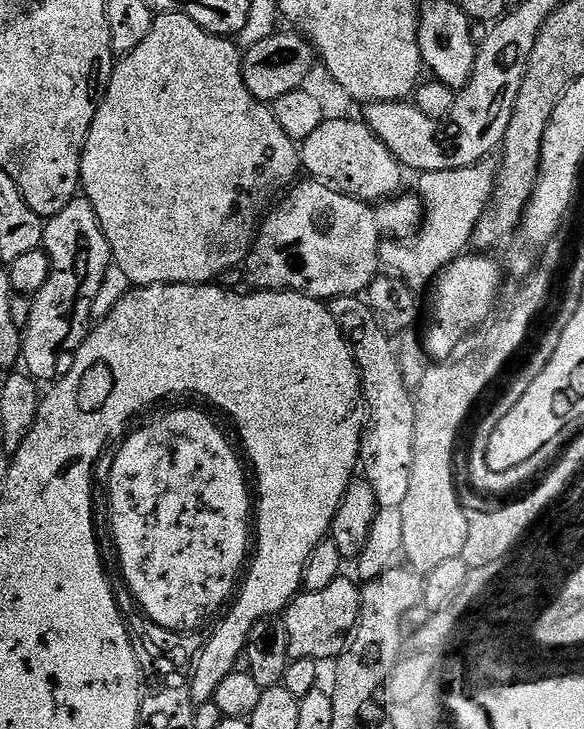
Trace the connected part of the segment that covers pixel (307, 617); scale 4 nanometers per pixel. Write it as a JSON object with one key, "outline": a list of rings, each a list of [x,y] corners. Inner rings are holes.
{"outline":[[[341,578],[330,582],[326,590],[301,591],[294,597],[282,616],[286,634],[290,634],[292,660],[319,662],[341,656],[343,652],[348,651],[356,624],[360,620],[360,588],[357,581],[352,580]]]}

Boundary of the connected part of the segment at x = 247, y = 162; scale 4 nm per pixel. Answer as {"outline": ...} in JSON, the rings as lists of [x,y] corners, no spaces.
{"outline":[[[162,12],[153,19],[150,34],[146,34],[142,46],[123,57],[112,69],[108,92],[94,114],[94,122],[84,143],[84,153],[80,159],[80,188],[94,206],[94,214],[98,214],[98,222],[102,226],[102,234],[106,234],[112,259],[126,273],[129,285],[206,284],[220,278],[216,276],[230,271],[235,264],[243,265],[247,261],[266,209],[281,193],[293,187],[297,179],[296,171],[300,172],[301,168],[301,149],[297,141],[291,140],[286,130],[278,126],[271,107],[250,94],[244,81],[241,49],[231,39],[202,30],[202,26],[198,26],[198,22],[186,14]]]}

